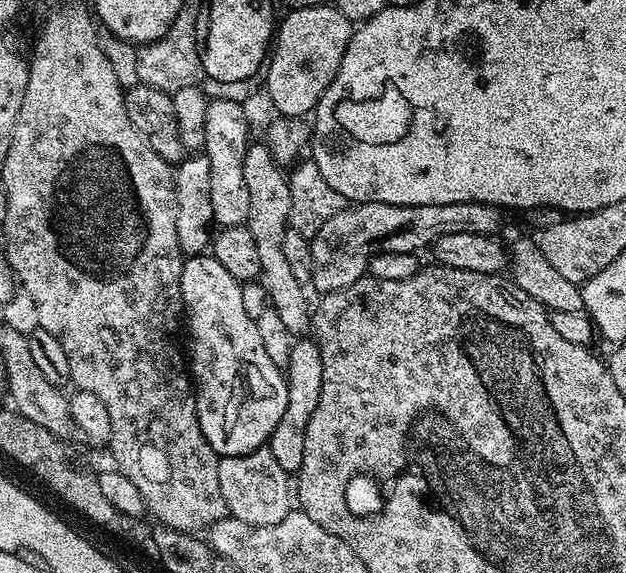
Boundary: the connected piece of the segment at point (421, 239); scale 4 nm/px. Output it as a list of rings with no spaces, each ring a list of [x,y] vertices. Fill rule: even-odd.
[[[360,202],[357,204],[347,205],[345,210],[340,211],[336,216],[332,216],[332,220],[328,220],[328,224],[324,224],[324,228],[320,228],[320,232],[316,232],[316,236],[310,239],[310,247],[312,248],[312,286],[318,289],[319,295],[331,294],[340,288],[348,288],[352,284],[359,282],[367,273],[368,263],[373,255],[383,254],[384,252],[404,252],[405,254],[418,254],[422,249],[429,247],[442,234],[451,234],[452,232],[472,232],[476,236],[484,236],[489,238],[497,235],[498,229],[502,226],[503,207],[501,206],[483,206],[481,202],[461,202],[460,204],[420,204],[419,206],[397,206],[396,204],[384,204],[383,202]]]

